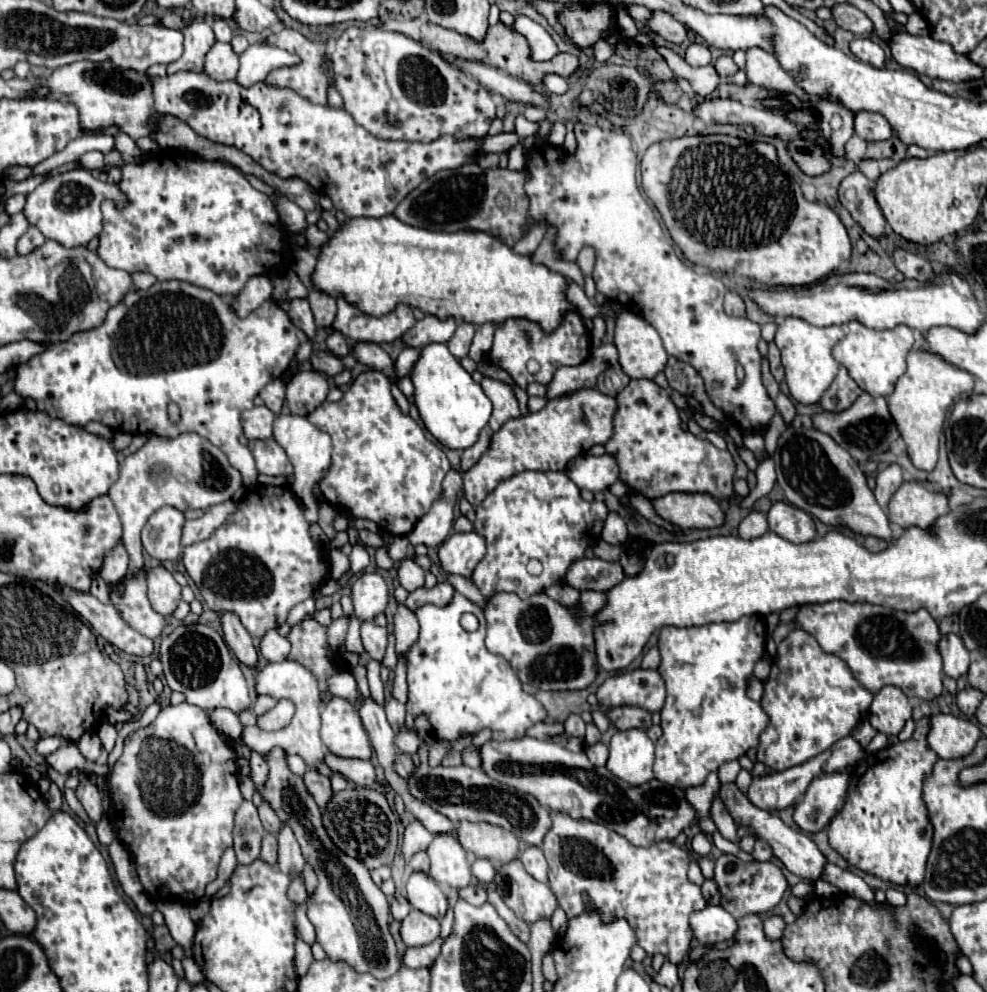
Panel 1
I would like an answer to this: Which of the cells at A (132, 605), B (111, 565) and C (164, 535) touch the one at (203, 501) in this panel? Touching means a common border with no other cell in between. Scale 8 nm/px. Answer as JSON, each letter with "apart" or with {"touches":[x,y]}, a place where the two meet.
{"A":{"touches":[135,576]},"B":{"touches":[127,556]},"C":{"touches":[147,521]}}

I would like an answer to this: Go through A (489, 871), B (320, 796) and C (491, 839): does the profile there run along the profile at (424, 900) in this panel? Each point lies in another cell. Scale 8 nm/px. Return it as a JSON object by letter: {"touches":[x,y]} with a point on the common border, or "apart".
{"A":"apart","B":"apart","C":"apart"}

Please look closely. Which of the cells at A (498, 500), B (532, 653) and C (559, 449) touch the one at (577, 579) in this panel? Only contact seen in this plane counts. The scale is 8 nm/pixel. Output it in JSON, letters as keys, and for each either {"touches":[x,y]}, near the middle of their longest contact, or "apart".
{"A":{"touches":[571,567]},"B":{"touches":[593,591]},"C":"apart"}

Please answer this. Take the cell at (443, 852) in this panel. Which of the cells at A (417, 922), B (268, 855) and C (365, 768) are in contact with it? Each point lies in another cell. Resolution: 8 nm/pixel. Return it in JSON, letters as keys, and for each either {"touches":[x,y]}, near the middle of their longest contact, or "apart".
{"A":"apart","B":"apart","C":"apart"}

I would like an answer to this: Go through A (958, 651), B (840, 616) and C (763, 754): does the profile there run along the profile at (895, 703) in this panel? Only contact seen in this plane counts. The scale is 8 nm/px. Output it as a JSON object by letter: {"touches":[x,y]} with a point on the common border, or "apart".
{"A":"apart","B":{"touches":[895,686]},"C":{"touches":[869,707]}}

